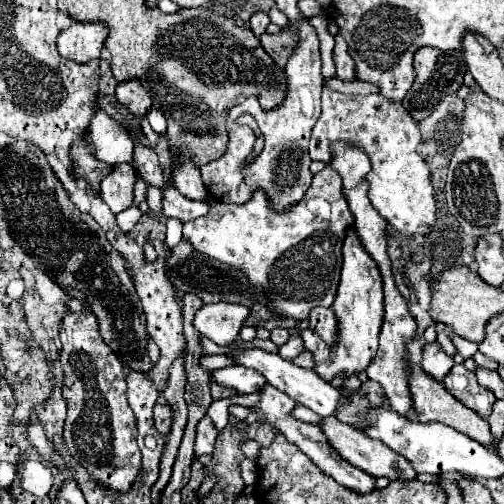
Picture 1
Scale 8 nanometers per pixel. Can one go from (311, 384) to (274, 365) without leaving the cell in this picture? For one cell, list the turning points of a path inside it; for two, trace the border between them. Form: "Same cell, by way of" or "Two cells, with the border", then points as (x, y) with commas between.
Same cell, by way of (293, 371)

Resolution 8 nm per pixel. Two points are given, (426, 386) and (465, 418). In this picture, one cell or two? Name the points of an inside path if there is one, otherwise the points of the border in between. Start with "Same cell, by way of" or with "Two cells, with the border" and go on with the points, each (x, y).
Same cell, by way of (443, 404)

